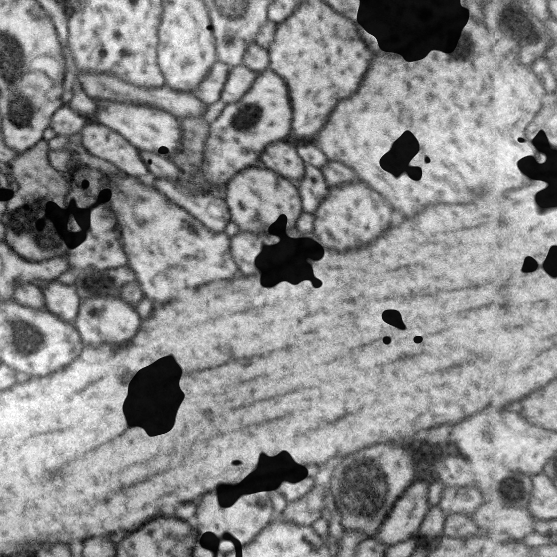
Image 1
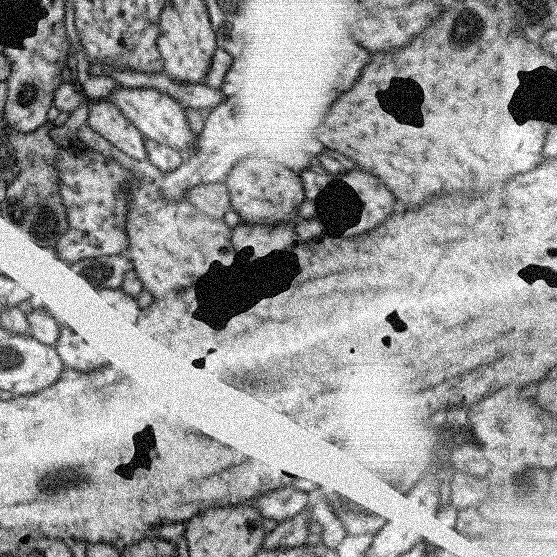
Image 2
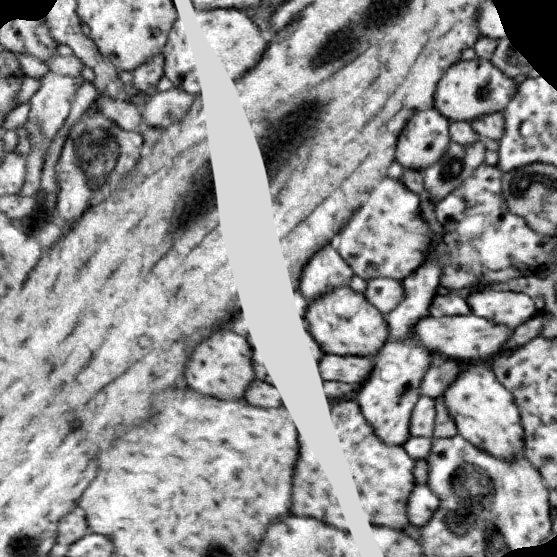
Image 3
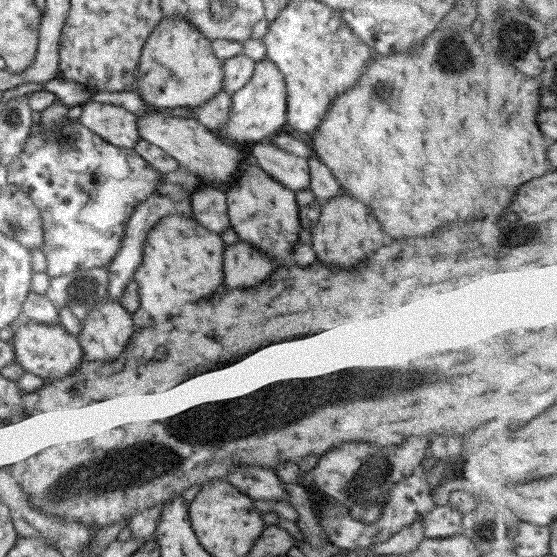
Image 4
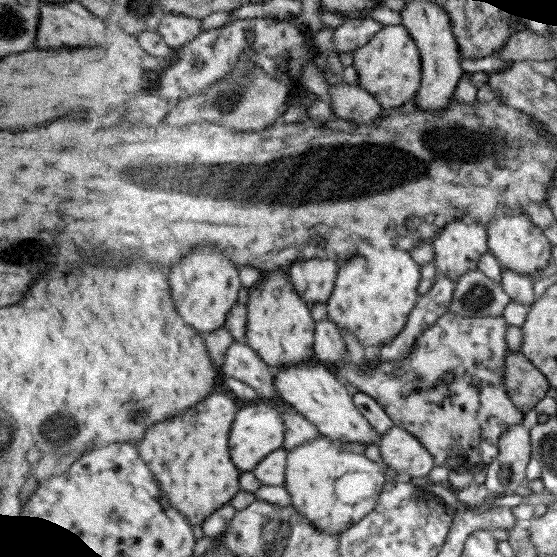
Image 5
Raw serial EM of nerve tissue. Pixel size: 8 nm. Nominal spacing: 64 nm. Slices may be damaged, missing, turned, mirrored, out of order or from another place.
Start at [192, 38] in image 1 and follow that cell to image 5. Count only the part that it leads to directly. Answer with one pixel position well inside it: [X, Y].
[334, 488]

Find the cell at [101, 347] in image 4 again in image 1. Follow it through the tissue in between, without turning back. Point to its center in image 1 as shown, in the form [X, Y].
[106, 321]

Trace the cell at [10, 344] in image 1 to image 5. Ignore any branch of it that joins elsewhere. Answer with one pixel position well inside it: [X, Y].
[518, 245]

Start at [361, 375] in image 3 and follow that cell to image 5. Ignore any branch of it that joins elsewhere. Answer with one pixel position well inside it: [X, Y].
[241, 362]

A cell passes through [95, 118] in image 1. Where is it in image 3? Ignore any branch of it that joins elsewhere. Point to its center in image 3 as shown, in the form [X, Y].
[469, 337]

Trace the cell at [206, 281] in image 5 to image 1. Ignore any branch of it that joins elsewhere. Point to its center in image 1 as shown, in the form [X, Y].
[351, 216]

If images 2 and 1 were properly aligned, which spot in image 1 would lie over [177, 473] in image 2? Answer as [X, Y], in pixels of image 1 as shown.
[182, 452]

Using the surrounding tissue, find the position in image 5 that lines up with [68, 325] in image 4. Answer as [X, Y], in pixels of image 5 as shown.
[494, 271]

